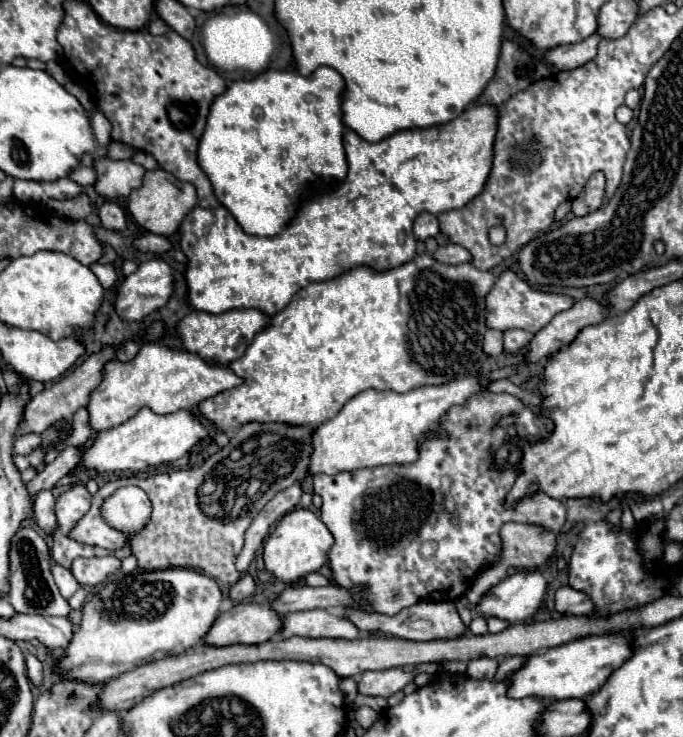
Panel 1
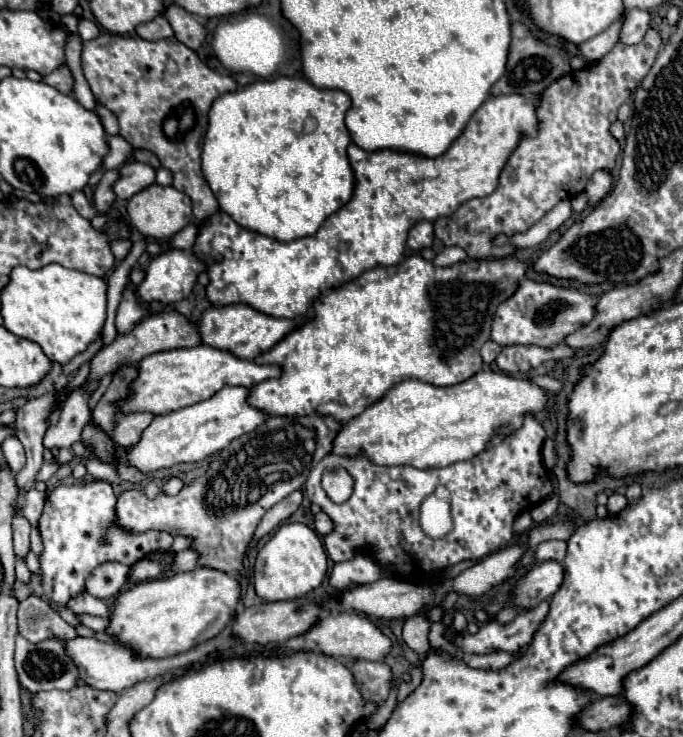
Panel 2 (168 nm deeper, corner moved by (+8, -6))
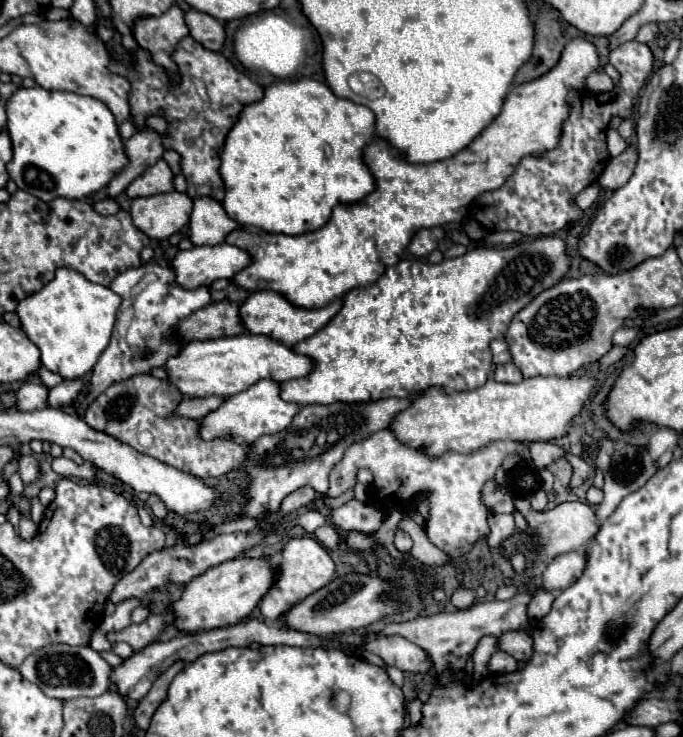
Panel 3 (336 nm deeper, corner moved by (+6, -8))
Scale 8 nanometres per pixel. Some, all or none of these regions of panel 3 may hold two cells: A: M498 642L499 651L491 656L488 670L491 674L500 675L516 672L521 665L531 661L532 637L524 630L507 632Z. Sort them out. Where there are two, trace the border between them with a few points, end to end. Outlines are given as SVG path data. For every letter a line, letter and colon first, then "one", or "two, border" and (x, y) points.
A: two, border (500, 649), (510, 653), (521, 664)

